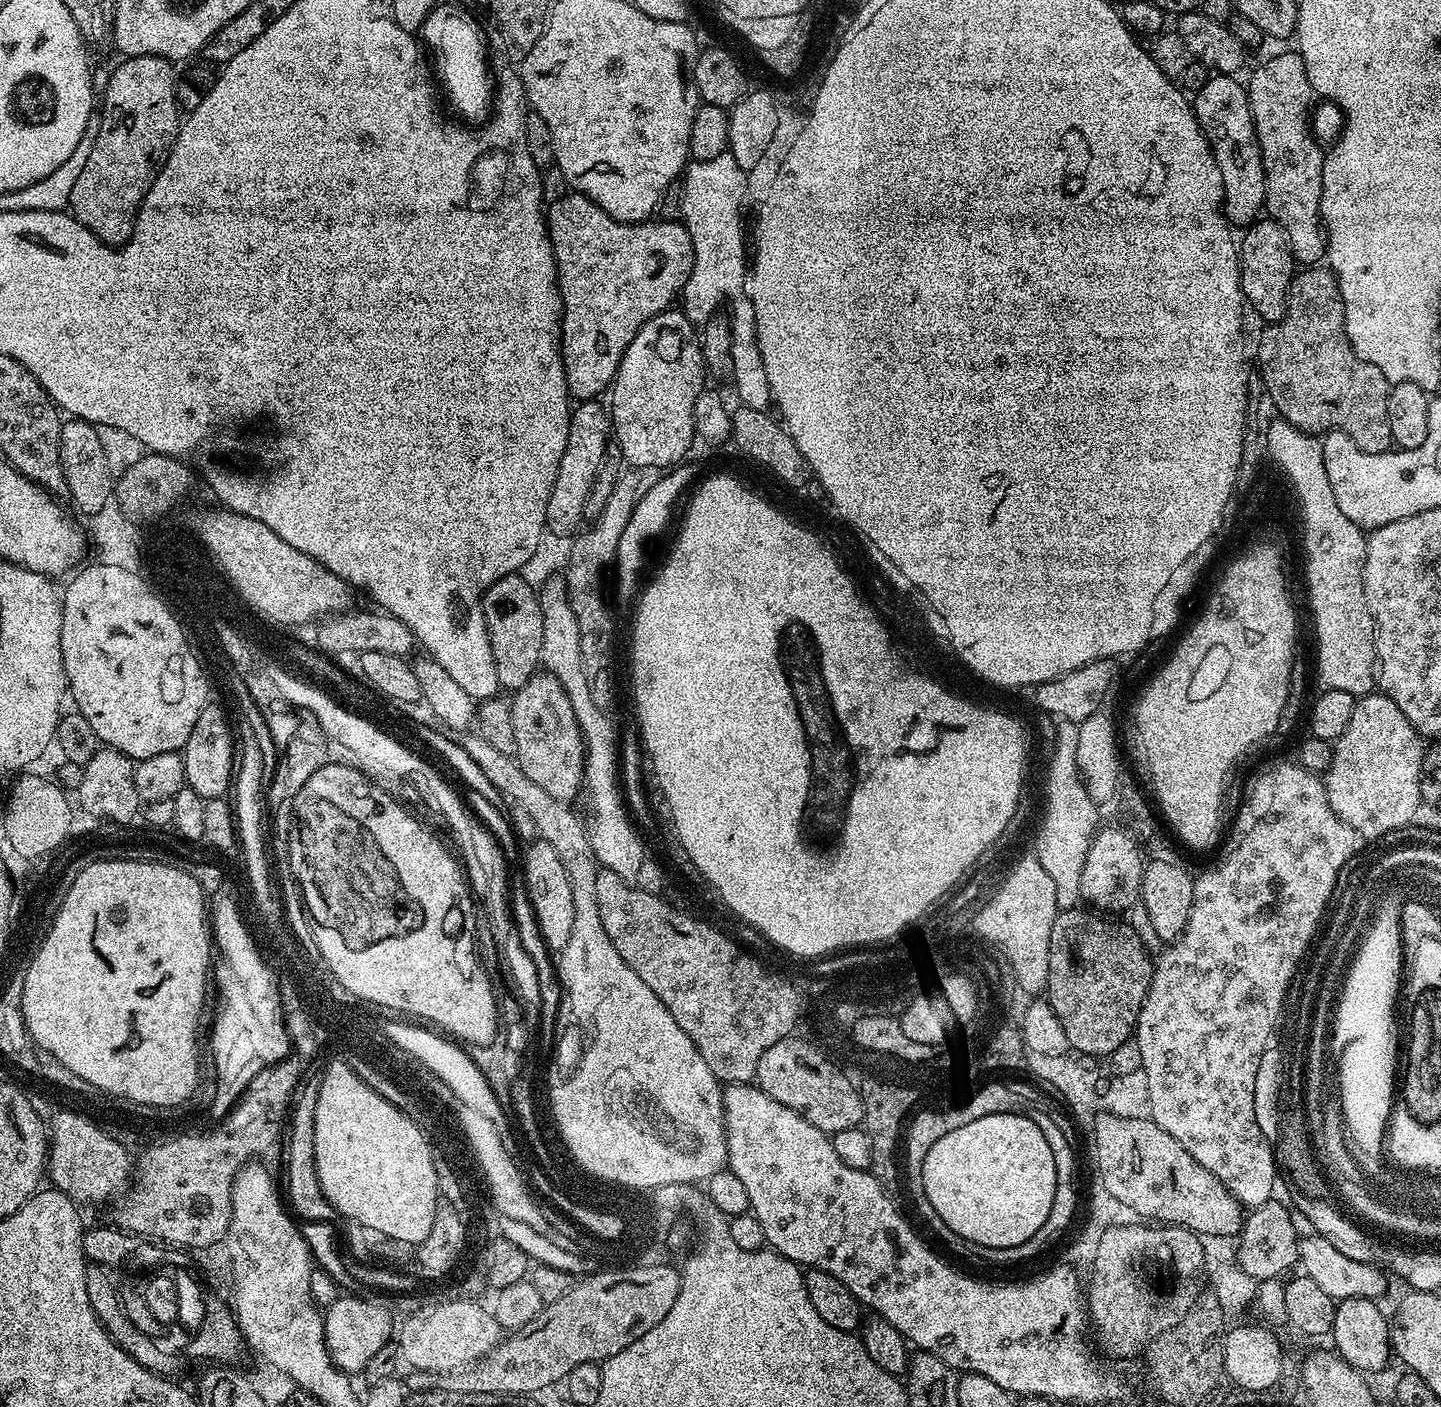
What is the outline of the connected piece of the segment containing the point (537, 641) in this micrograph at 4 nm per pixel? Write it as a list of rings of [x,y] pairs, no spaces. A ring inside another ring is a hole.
[[[520,574],[504,576],[498,582],[490,585],[482,601],[484,605],[484,621],[490,638],[490,650],[494,654],[494,670],[498,670],[498,682],[501,689],[507,690],[509,688],[509,693],[512,694],[515,694],[522,686],[526,686],[526,682],[530,682],[530,678],[537,675],[542,668],[540,662],[542,634],[544,633],[542,606],[534,584],[532,588],[531,582],[523,580],[522,577],[523,575]]]

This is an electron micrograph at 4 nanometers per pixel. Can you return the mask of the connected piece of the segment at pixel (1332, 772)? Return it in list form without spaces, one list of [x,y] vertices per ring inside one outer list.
[[[1373,690],[1357,699],[1350,726],[1334,741],[1332,761],[1322,779],[1330,810],[1346,822],[1365,841],[1387,837],[1390,830],[1405,828],[1417,819],[1416,811],[1422,807],[1420,778],[1423,770],[1425,741],[1415,726],[1398,710],[1398,706],[1379,690]]]

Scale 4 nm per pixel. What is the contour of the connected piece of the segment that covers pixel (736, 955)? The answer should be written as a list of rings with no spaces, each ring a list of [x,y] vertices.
[[[607,870],[598,871],[596,889],[598,890],[598,910],[602,914],[602,926],[606,926],[606,934],[610,934],[610,942],[614,942],[614,950],[618,950],[618,954],[622,954],[626,966],[630,966],[630,970],[634,970],[634,974],[638,974],[638,978],[642,978],[642,982],[646,982],[646,986],[650,986],[650,990],[654,990],[654,994],[658,994],[658,998],[666,1006],[666,1010],[670,1010],[670,1014],[674,1014],[674,1022],[678,1022],[678,1026],[682,1026],[682,1030],[686,1030],[690,1042],[694,1042],[694,1046],[698,1046],[698,1054],[702,1054],[702,1058],[706,1058],[706,1066],[710,1066],[710,1070],[725,1085],[746,1084],[755,1081],[758,1058],[762,1058],[762,1054],[766,1054],[766,1050],[770,1050],[770,1046],[774,1046],[774,1042],[781,1040],[782,1028],[785,1029],[792,1024],[793,1016],[796,1015],[795,993],[792,993],[787,984],[782,984],[778,980],[773,983],[773,980],[768,979],[768,976],[765,976],[764,972],[761,972],[760,968],[752,963],[751,951],[743,952],[743,947],[740,944],[728,944],[727,940],[721,939],[714,931],[708,931],[708,928],[705,928],[703,924],[692,923],[692,920],[687,920],[684,916],[675,915],[674,909],[667,901],[652,893],[637,890],[629,881],[618,878],[618,874]]]

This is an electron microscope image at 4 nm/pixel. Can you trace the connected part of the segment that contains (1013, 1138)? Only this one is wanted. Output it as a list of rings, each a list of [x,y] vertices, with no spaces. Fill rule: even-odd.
[[[1011,1112],[990,1114],[958,1130],[950,1130],[919,1161],[918,1184],[925,1192],[929,1205],[934,1206],[946,1226],[964,1242],[974,1243],[980,1248],[1018,1246],[1026,1238],[1034,1238],[1042,1222],[1050,1218],[1050,1206],[1054,1206],[1056,1171],[1054,1154],[1050,1154],[1050,1142],[1042,1134],[1031,1115]]]

